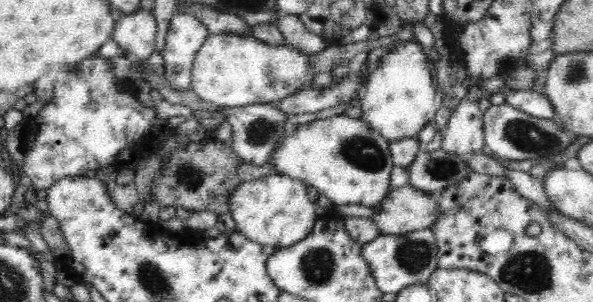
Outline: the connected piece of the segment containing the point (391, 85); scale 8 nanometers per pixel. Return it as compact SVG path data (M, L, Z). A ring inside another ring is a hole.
M415 40L403 42L382 56L377 68L368 76L360 96L363 113L360 119L389 141L417 137L438 114L436 92L433 68L426 51Z

